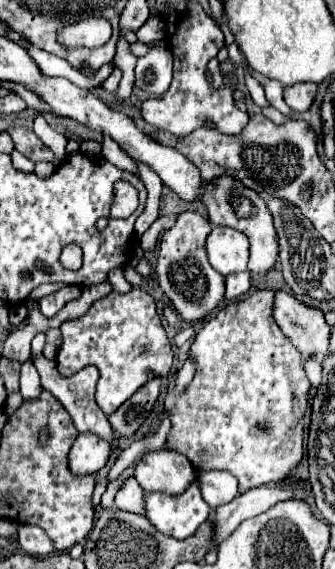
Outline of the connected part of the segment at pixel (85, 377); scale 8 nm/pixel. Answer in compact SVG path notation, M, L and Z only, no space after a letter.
M43 354L33 356L33 364L35 364L35 368L37 368L39 376L41 376L41 386L43 386L45 390L49 390L49 392L65 406L65 410L67 410L67 412L71 414L71 418L73 418L75 428L77 428L79 432L93 432L93 434L101 436L103 440L107 440L107 442L113 446L113 442L111 442L111 424L109 424L107 416L101 412L101 408L97 408L97 402L95 402L95 384L97 384L97 380L99 380L97 368L87 366L87 368L83 368L81 372L77 372L75 376L65 378L65 376L61 376L61 374L57 372L55 360L47 360Z

